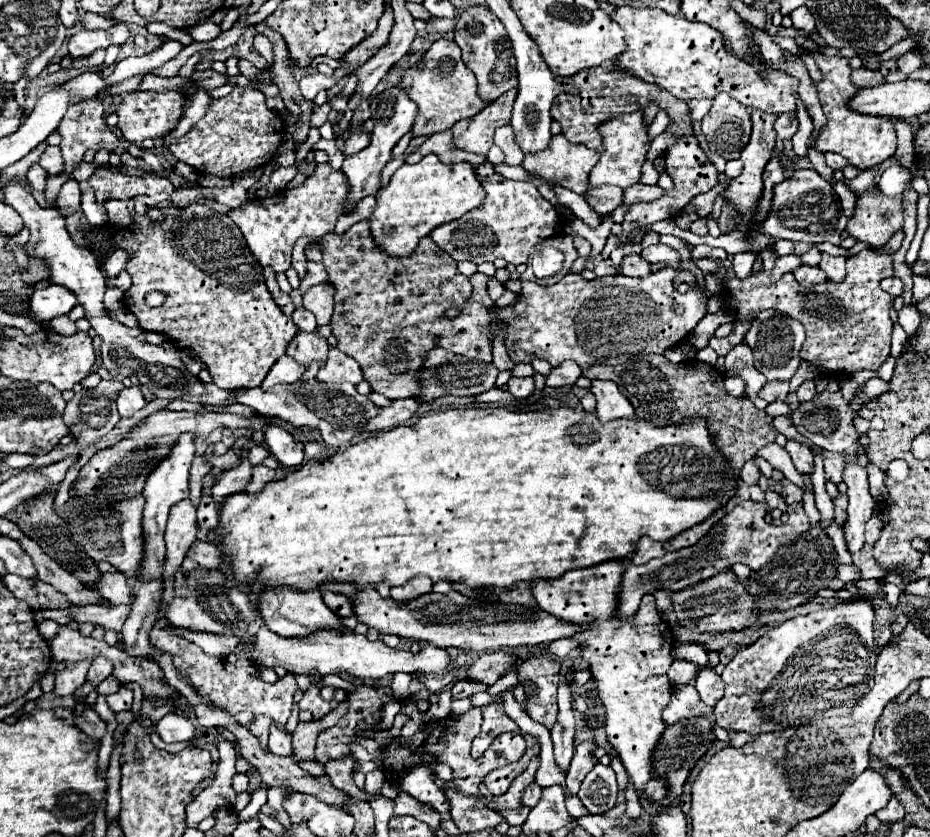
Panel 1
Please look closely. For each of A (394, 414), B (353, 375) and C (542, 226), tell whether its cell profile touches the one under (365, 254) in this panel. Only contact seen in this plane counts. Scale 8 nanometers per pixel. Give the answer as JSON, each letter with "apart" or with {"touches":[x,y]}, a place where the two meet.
{"A":{"touches":[402,398]},"B":{"touches":[353,359]},"C":{"touches":[442,249]}}

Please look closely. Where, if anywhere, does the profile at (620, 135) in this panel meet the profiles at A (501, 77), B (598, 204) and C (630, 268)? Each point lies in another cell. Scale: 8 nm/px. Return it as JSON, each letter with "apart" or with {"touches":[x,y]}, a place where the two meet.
{"A":"apart","B":{"touches":[607,184]},"C":"apart"}

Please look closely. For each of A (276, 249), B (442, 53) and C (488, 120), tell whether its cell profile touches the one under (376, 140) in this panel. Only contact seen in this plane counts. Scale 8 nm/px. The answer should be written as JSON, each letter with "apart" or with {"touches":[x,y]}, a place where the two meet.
{"A":{"touches":[347,189]},"B":{"touches":[413,101]},"C":"apart"}

